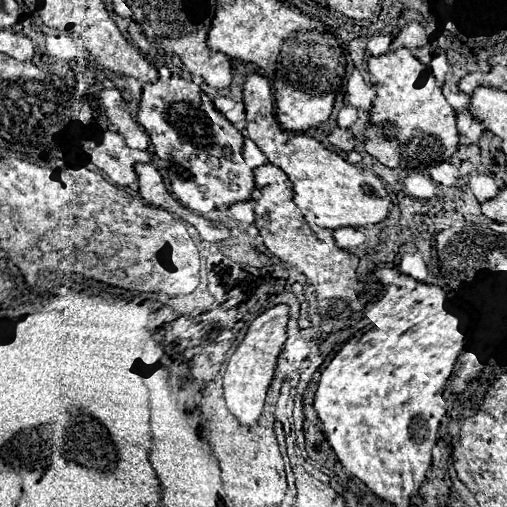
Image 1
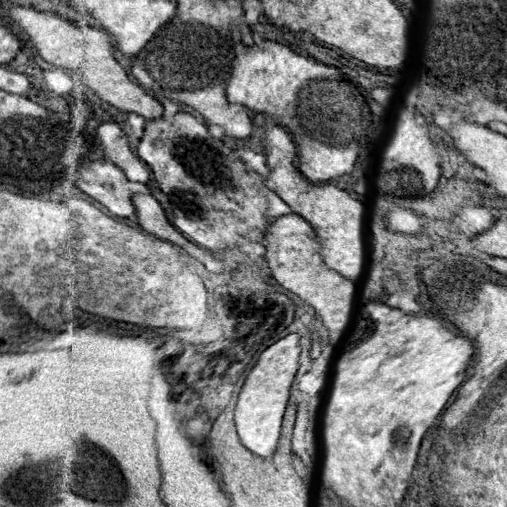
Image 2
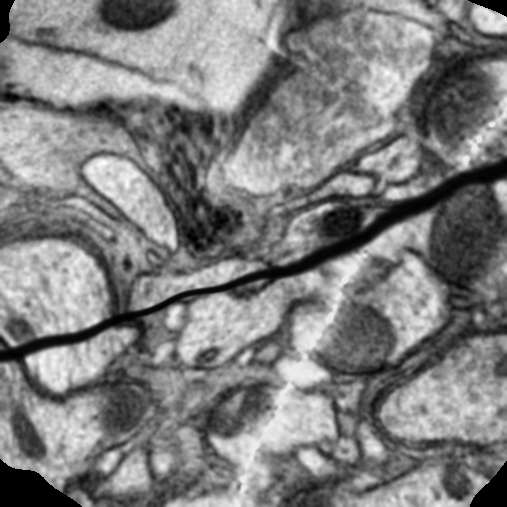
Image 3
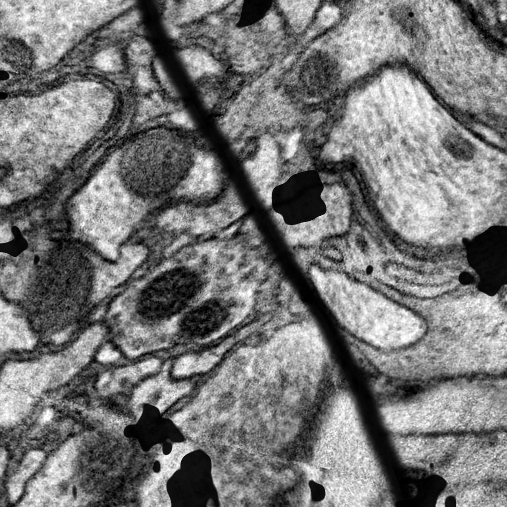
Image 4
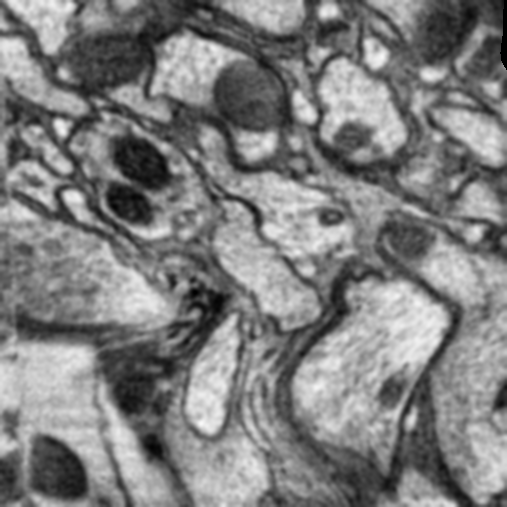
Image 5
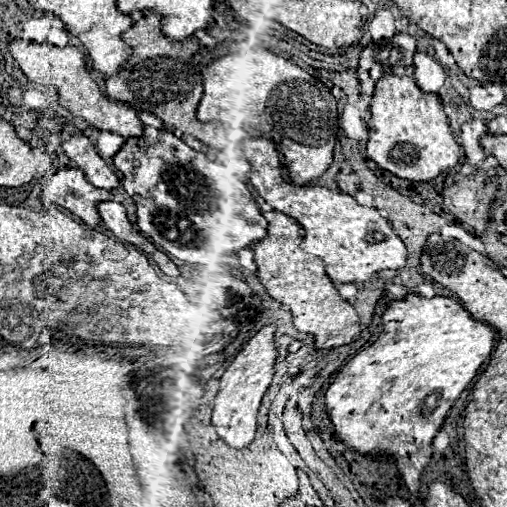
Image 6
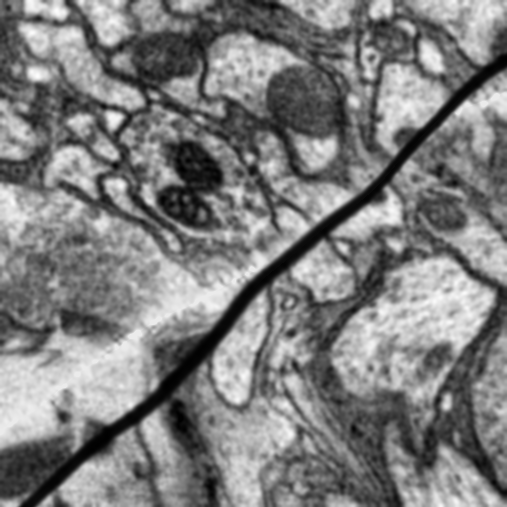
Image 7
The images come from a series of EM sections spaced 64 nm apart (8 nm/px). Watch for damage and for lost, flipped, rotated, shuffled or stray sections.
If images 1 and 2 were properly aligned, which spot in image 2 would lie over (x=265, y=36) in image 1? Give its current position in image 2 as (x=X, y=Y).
(x=280, y=85)

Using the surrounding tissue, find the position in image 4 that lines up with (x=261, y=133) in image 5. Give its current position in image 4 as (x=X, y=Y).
(x=195, y=165)

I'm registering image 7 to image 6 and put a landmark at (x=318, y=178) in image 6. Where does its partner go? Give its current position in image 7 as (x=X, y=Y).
(x=323, y=168)

